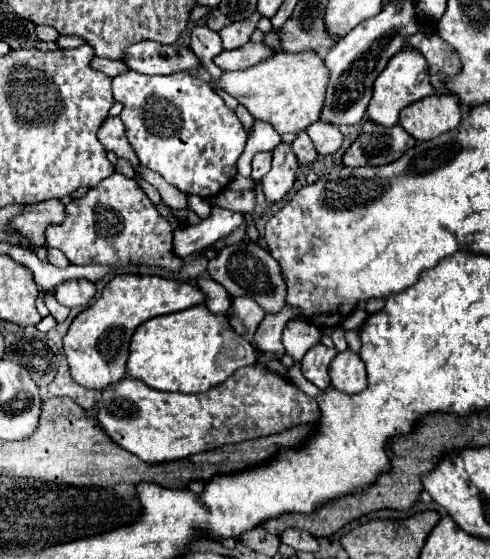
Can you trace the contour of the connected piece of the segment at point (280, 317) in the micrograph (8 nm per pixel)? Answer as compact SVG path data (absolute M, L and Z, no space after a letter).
M284 307L279 312L271 312L263 318L257 334L255 334L255 342L259 350L269 350L273 352L277 358L285 356L285 346L281 342L281 332L285 328L285 324L292 318L299 318L301 312L294 308Z

